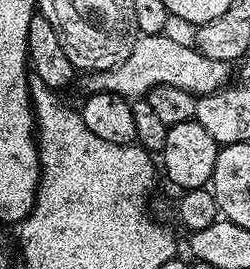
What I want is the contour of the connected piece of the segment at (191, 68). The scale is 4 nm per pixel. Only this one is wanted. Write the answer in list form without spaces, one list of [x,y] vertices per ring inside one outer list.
[[[169,33],[141,35],[135,41],[135,49],[131,49],[131,57],[127,57],[127,61],[115,65],[115,69],[92,72],[91,87],[93,91],[115,93],[130,101],[148,96],[149,91],[159,85],[187,89],[187,93],[200,97],[230,86],[234,78],[233,70],[234,64],[227,61],[211,61],[211,57],[203,57],[203,53],[199,53],[196,46],[189,44],[188,47],[187,44],[172,39]]]

